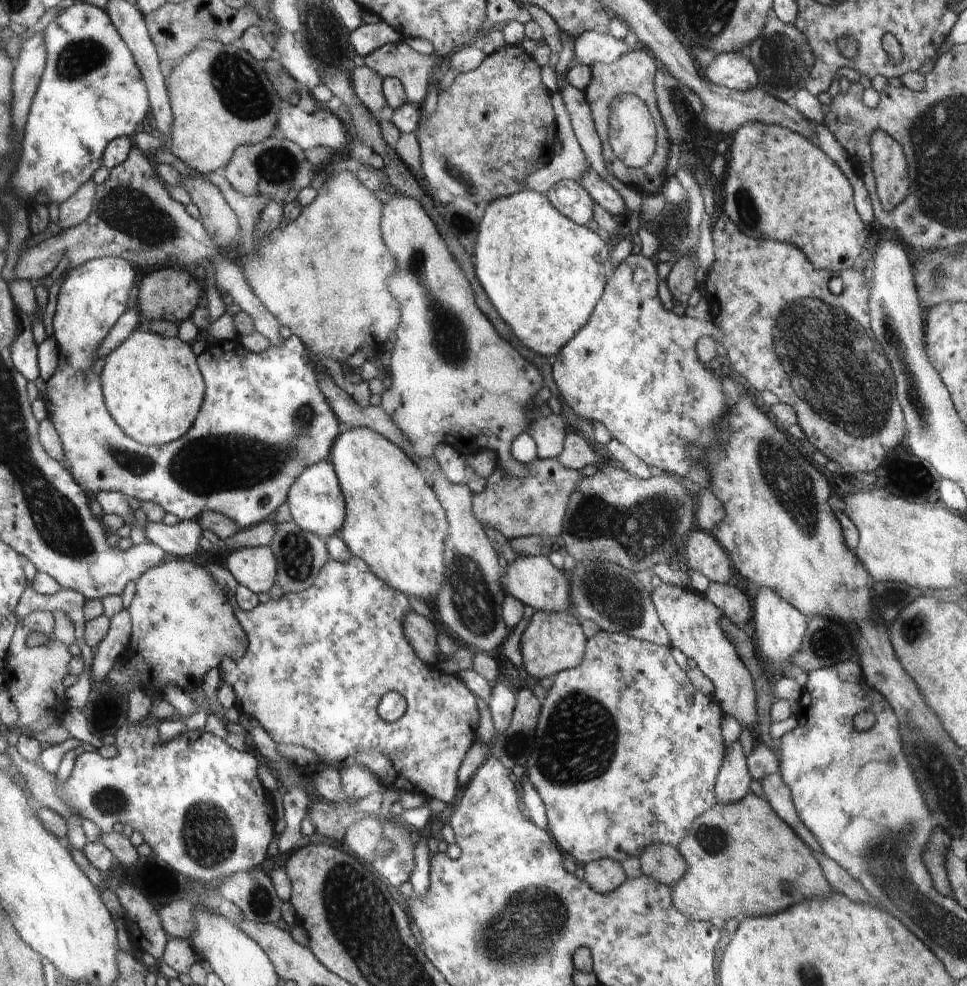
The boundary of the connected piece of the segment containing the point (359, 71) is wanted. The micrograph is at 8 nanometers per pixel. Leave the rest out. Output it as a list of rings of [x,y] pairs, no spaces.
[[[365,64],[355,69],[353,77],[355,93],[372,116],[375,116],[376,112],[384,110],[387,104],[386,95],[383,93],[384,78]]]

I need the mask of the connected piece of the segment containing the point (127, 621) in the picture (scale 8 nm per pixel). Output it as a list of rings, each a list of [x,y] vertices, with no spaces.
[[[129,609],[118,611],[110,619],[109,631],[106,638],[97,646],[97,651],[89,660],[88,668],[92,669],[92,679],[103,680],[113,669],[122,654],[126,652],[131,637],[131,618]]]

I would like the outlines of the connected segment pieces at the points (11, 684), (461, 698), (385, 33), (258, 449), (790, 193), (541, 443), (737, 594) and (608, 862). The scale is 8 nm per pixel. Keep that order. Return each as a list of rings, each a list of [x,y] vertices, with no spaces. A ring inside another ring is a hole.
[[[40,611],[31,614],[18,625],[13,643],[7,652],[7,663],[2,673],[12,699],[19,709],[20,717],[17,725],[24,732],[46,732],[50,726],[60,725],[63,721],[62,712],[68,710],[60,708],[68,704],[66,685],[62,680],[66,674],[70,674],[70,662],[73,656],[70,656],[64,644],[60,644],[60,640],[54,638],[54,630],[56,630],[56,618],[53,612]],[[36,632],[44,632],[50,638],[43,645],[32,647],[28,644],[28,638]]]
[[[352,557],[347,563],[339,563],[329,558],[329,561],[320,569],[314,584],[299,593],[283,593],[278,599],[269,599],[266,603],[259,603],[255,608],[249,611],[235,608],[235,617],[243,629],[247,631],[247,648],[244,656],[239,659],[226,658],[221,666],[222,683],[226,683],[236,694],[236,710],[240,712],[248,712],[250,716],[254,716],[260,724],[264,724],[266,732],[270,734],[270,738],[274,738],[278,744],[294,744],[294,746],[308,746],[314,754],[320,756],[320,760],[324,760],[328,766],[340,768],[342,766],[366,766],[368,770],[372,770],[372,774],[376,774],[376,778],[380,778],[380,782],[384,784],[384,789],[392,790],[392,792],[413,794],[424,794],[428,798],[438,798],[442,802],[452,802],[458,790],[456,784],[456,772],[468,752],[468,748],[472,746],[474,738],[476,738],[476,728],[478,728],[478,708],[476,708],[476,696],[470,692],[462,682],[458,674],[445,673],[437,668],[437,666],[427,665],[417,656],[412,646],[408,644],[404,630],[402,630],[402,620],[405,620],[409,613],[415,612],[405,594],[389,587],[382,579],[378,578],[371,568],[358,557]],[[388,690],[396,690],[398,694],[404,696],[408,708],[406,712],[396,722],[384,722],[376,708],[380,698],[388,692]]]
[[[386,21],[379,23],[362,23],[356,30],[351,31],[350,42],[360,56],[367,57],[371,52],[385,44],[394,44],[402,40]]]
[[[105,255],[102,258],[91,259],[76,268],[69,269],[60,286],[58,307],[54,315],[54,335],[59,342],[60,362],[53,379],[47,382],[46,401],[48,403],[48,417],[55,422],[60,433],[60,440],[67,460],[67,469],[75,478],[75,481],[85,491],[94,494],[94,496],[103,491],[118,491],[125,495],[126,498],[134,497],[139,501],[155,502],[164,508],[166,513],[176,514],[181,521],[185,522],[195,522],[200,514],[216,511],[230,517],[230,520],[237,523],[240,529],[258,525],[266,516],[270,516],[280,504],[286,502],[286,494],[290,492],[291,486],[295,484],[296,477],[299,477],[303,470],[330,460],[331,450],[334,449],[335,442],[339,438],[340,430],[338,428],[340,428],[341,424],[338,424],[338,420],[334,416],[335,411],[332,410],[330,402],[320,390],[318,372],[317,376],[314,376],[314,370],[310,366],[310,358],[308,358],[306,348],[304,348],[305,344],[302,344],[302,341],[296,335],[291,335],[281,347],[270,345],[264,352],[253,354],[241,345],[239,340],[214,340],[212,344],[208,344],[206,350],[198,358],[198,366],[202,370],[204,384],[206,384],[206,398],[204,398],[204,404],[202,404],[202,408],[200,408],[190,432],[186,432],[186,436],[182,436],[180,440],[172,442],[172,446],[168,444],[162,446],[162,448],[154,448],[154,446],[144,445],[136,439],[126,436],[123,427],[112,418],[110,411],[107,409],[106,399],[103,397],[102,379],[92,370],[94,362],[98,359],[97,350],[101,342],[114,324],[118,322],[120,314],[124,314],[126,308],[128,308],[128,294],[130,294],[130,290],[134,286],[136,277],[134,266],[127,260]]]
[[[760,122],[746,124],[734,134],[724,186],[724,212],[737,227],[744,226],[744,234],[752,234],[754,238],[766,236],[780,242],[792,242],[794,246],[800,246],[808,258],[812,258],[812,266],[816,269],[833,273],[852,269],[854,258],[860,256],[870,234],[854,208],[852,196],[852,188],[840,168],[804,136],[782,126],[766,126]]]
[[[552,413],[547,418],[535,418],[528,434],[537,444],[539,458],[557,458],[564,450],[564,441],[568,430],[566,420],[560,415]]]
[[[709,582],[709,588],[703,596],[715,603],[723,611],[723,616],[739,627],[751,619],[748,597],[732,584]]]
[[[600,858],[584,865],[583,880],[596,892],[612,892],[618,888],[627,876],[620,863],[612,858]]]

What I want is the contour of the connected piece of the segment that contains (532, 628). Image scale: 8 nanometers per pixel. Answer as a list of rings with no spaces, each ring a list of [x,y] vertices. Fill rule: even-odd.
[[[534,611],[521,639],[523,666],[534,679],[547,683],[552,677],[582,664],[586,638],[572,611]]]

